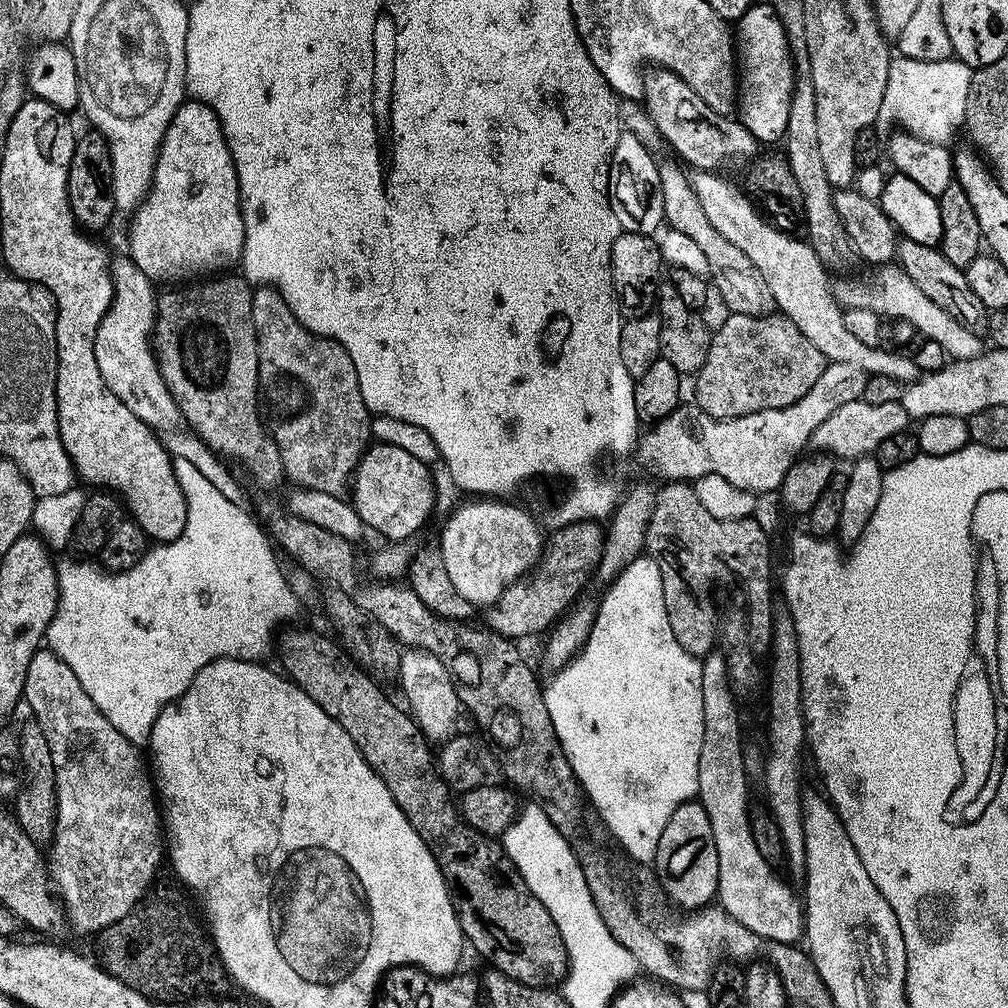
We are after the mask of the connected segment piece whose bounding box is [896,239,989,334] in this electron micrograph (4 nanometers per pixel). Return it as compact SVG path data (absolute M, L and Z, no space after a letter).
M901 239L896 249L896 256L904 273L918 286L918 290L936 306L950 313L954 322L966 326L971 332L982 334L987 331L988 310L972 290L970 290L967 273L960 269L939 250L939 247L922 246L913 240Z

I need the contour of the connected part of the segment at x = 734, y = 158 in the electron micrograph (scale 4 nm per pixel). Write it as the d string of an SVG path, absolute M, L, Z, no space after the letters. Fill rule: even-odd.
M652 68L645 73L642 98L657 135L672 146L683 163L688 162L697 171L716 172L724 166L747 163L759 153L759 141L739 119L718 115L684 79L668 69Z

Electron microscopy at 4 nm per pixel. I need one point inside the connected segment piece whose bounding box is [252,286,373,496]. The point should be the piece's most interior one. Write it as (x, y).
(338, 412)

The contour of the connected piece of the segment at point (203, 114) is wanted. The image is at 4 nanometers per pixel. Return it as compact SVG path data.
M195 98L185 99L180 109L174 114L174 118L168 124L166 134L160 143L160 153L156 155L156 169L152 175L152 185L148 188L148 195L140 203L139 208L131 213L130 220L132 220L132 225L128 228L127 255L132 257L133 262L138 266L138 270L142 270L142 274L146 274L146 278L150 278L154 282L160 282L160 280L192 282L197 278L207 277L209 274L223 273L225 270L231 269L228 267L235 260L237 263L244 255L244 211L240 208L241 199L240 183L238 182L238 174L234 166L234 158L228 149L228 143L224 137L222 126L216 117L216 112L210 110L210 106L203 104L200 100Z

